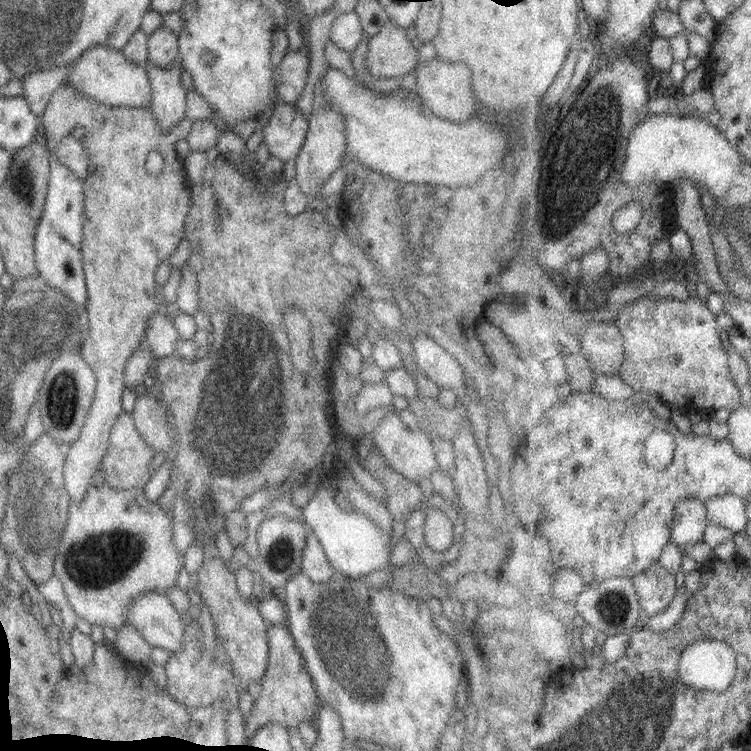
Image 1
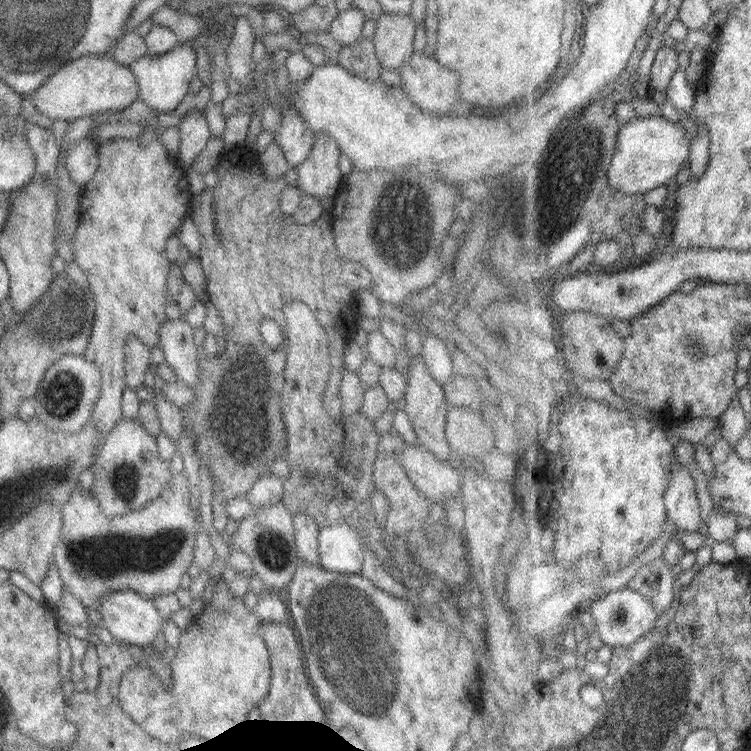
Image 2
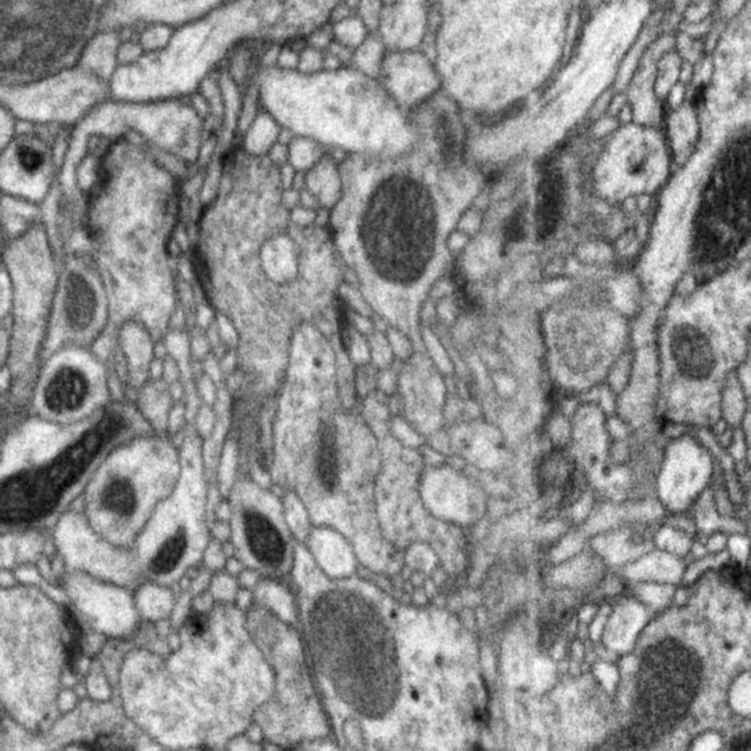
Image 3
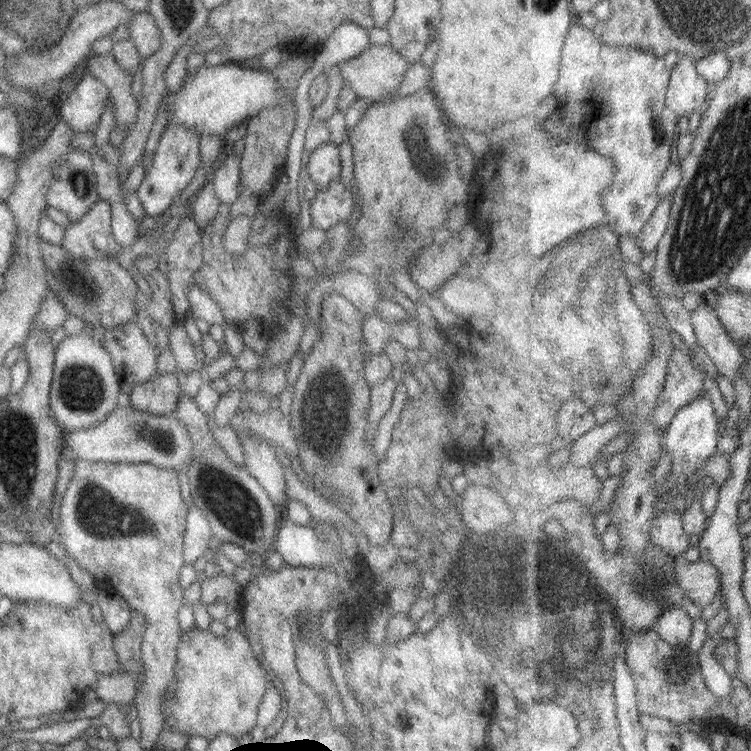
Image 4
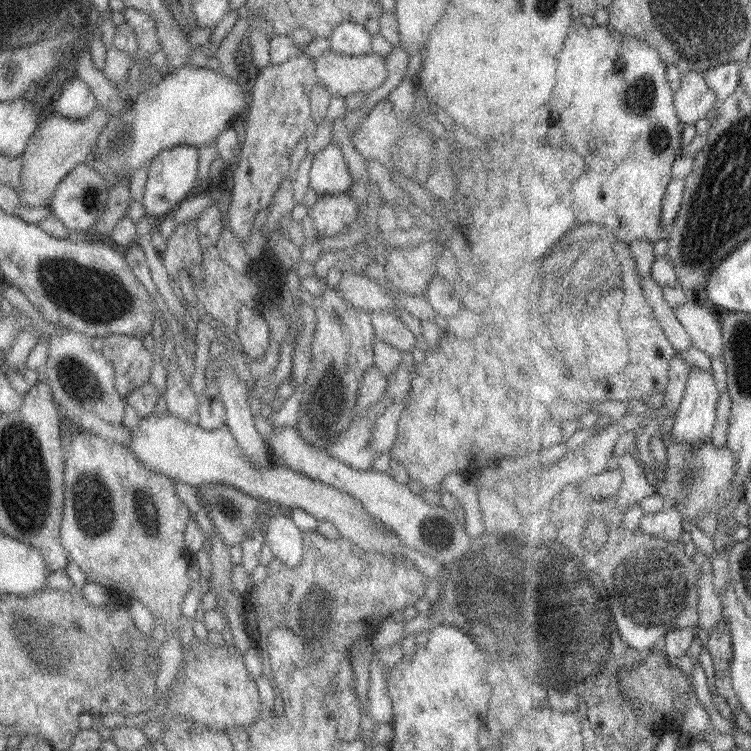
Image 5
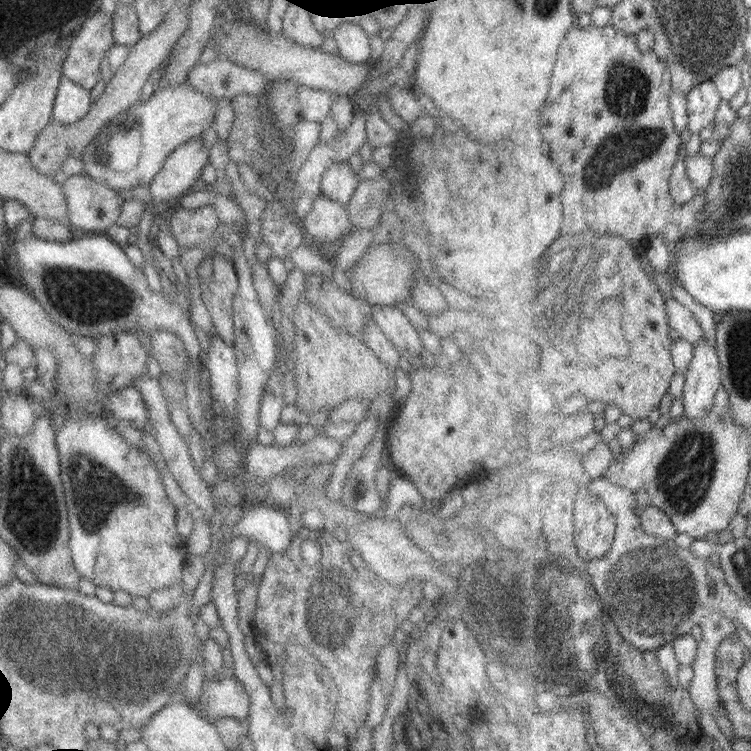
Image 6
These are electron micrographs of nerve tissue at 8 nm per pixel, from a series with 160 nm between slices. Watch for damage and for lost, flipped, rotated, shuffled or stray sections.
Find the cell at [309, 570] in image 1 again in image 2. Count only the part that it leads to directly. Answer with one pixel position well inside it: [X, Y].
[304, 530]

